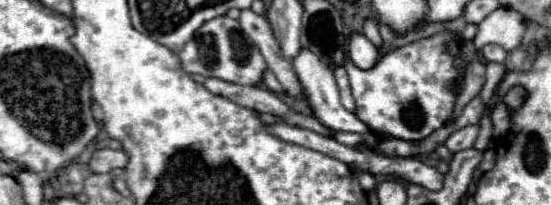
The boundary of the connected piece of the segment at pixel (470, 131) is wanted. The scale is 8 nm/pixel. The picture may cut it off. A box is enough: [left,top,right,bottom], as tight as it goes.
[445,125,479,153]

